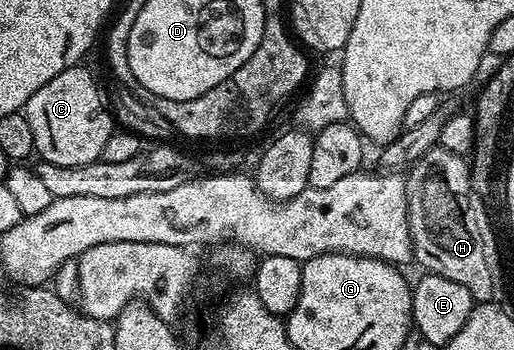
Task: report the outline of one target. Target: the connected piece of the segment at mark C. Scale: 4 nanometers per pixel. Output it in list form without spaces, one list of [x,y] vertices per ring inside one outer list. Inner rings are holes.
[[[82,63],[73,65],[60,71],[56,79],[48,79],[48,83],[44,83],[44,87],[40,87],[40,91],[36,91],[32,99],[28,99],[24,110],[32,127],[35,154],[41,160],[56,163],[60,167],[76,167],[99,160],[104,151],[104,143],[108,143],[108,139],[116,131],[116,122],[108,105],[106,109],[106,101],[98,90],[98,81],[84,66]]]

